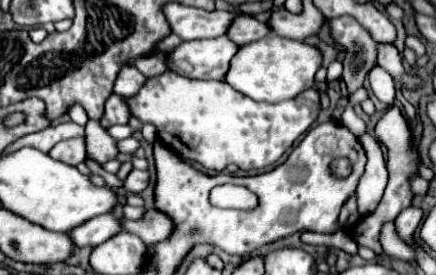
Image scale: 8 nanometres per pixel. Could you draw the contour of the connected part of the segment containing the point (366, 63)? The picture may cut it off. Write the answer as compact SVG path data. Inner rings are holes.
M338 17L328 21L328 25L334 41L346 49L342 79L346 81L348 93L354 95L376 63L376 41L352 17Z

